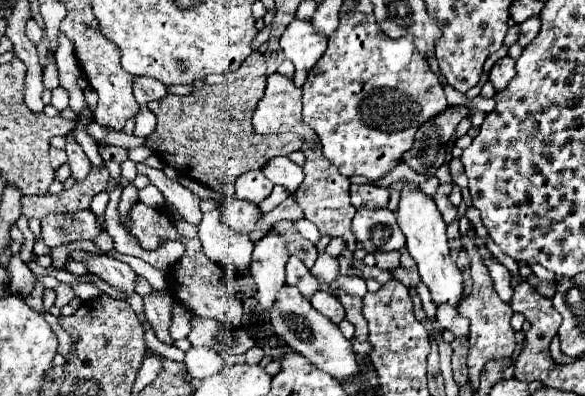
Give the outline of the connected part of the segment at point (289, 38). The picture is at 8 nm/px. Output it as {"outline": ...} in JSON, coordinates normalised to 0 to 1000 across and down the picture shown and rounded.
{"outline":[[[504,45],[491,66],[477,106],[480,106],[480,126],[487,131],[487,146],[494,146],[504,162],[501,212],[518,217],[528,177],[538,167],[538,157],[556,131],[559,96],[542,91],[538,76],[532,71],[532,56]]]}

